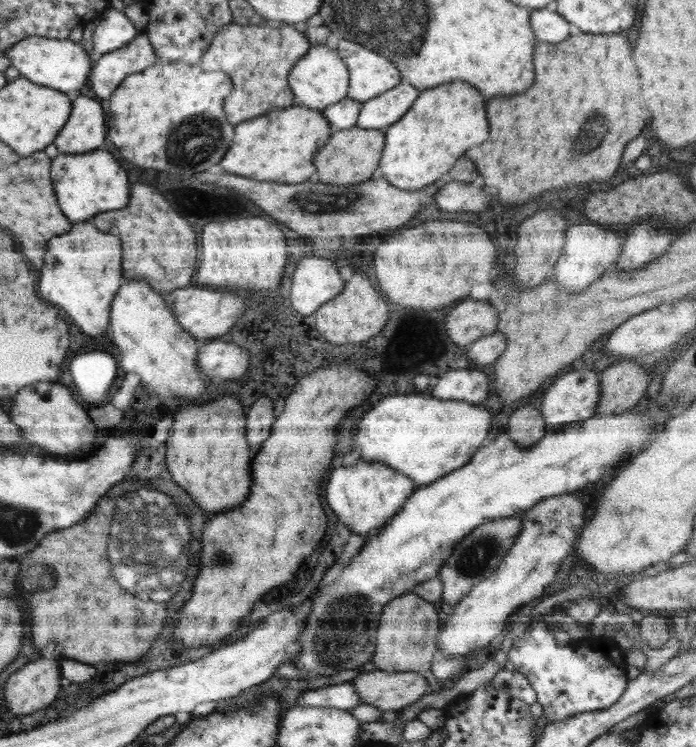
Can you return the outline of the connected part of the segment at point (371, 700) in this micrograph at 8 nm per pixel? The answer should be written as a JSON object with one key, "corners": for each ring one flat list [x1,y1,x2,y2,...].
{"corners":[[376,669,360,672,351,682,360,702,374,705,383,712,400,712,429,692,426,677,414,671,389,673]]}

